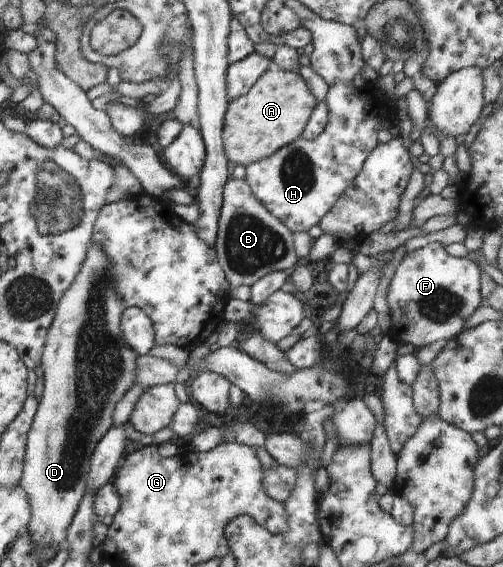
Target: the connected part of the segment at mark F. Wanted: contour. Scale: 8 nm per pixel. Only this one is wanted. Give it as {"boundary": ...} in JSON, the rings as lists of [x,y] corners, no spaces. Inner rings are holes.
{"boundary":[[[431,242],[418,250],[405,252],[389,283],[387,303],[390,307],[391,327],[397,329],[397,345],[411,343],[420,349],[443,339],[449,341],[463,331],[467,317],[483,304],[480,292],[481,268],[469,257],[456,258],[447,254],[444,248],[439,242]]]}

